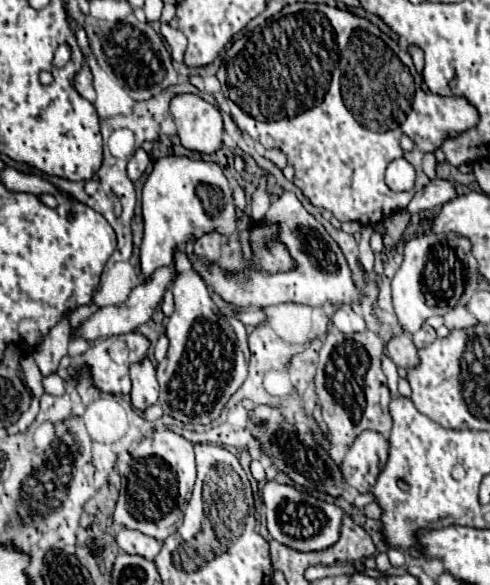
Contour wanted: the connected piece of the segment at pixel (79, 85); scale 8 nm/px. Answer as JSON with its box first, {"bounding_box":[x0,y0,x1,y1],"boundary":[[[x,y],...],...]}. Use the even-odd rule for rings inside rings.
{"bounding_box":[75,70,95,102],"boundary":[[[81,70],[77,76],[75,76],[75,88],[79,90],[79,94],[93,102],[95,100],[95,86],[93,86],[93,76],[91,76],[91,70]]]}

